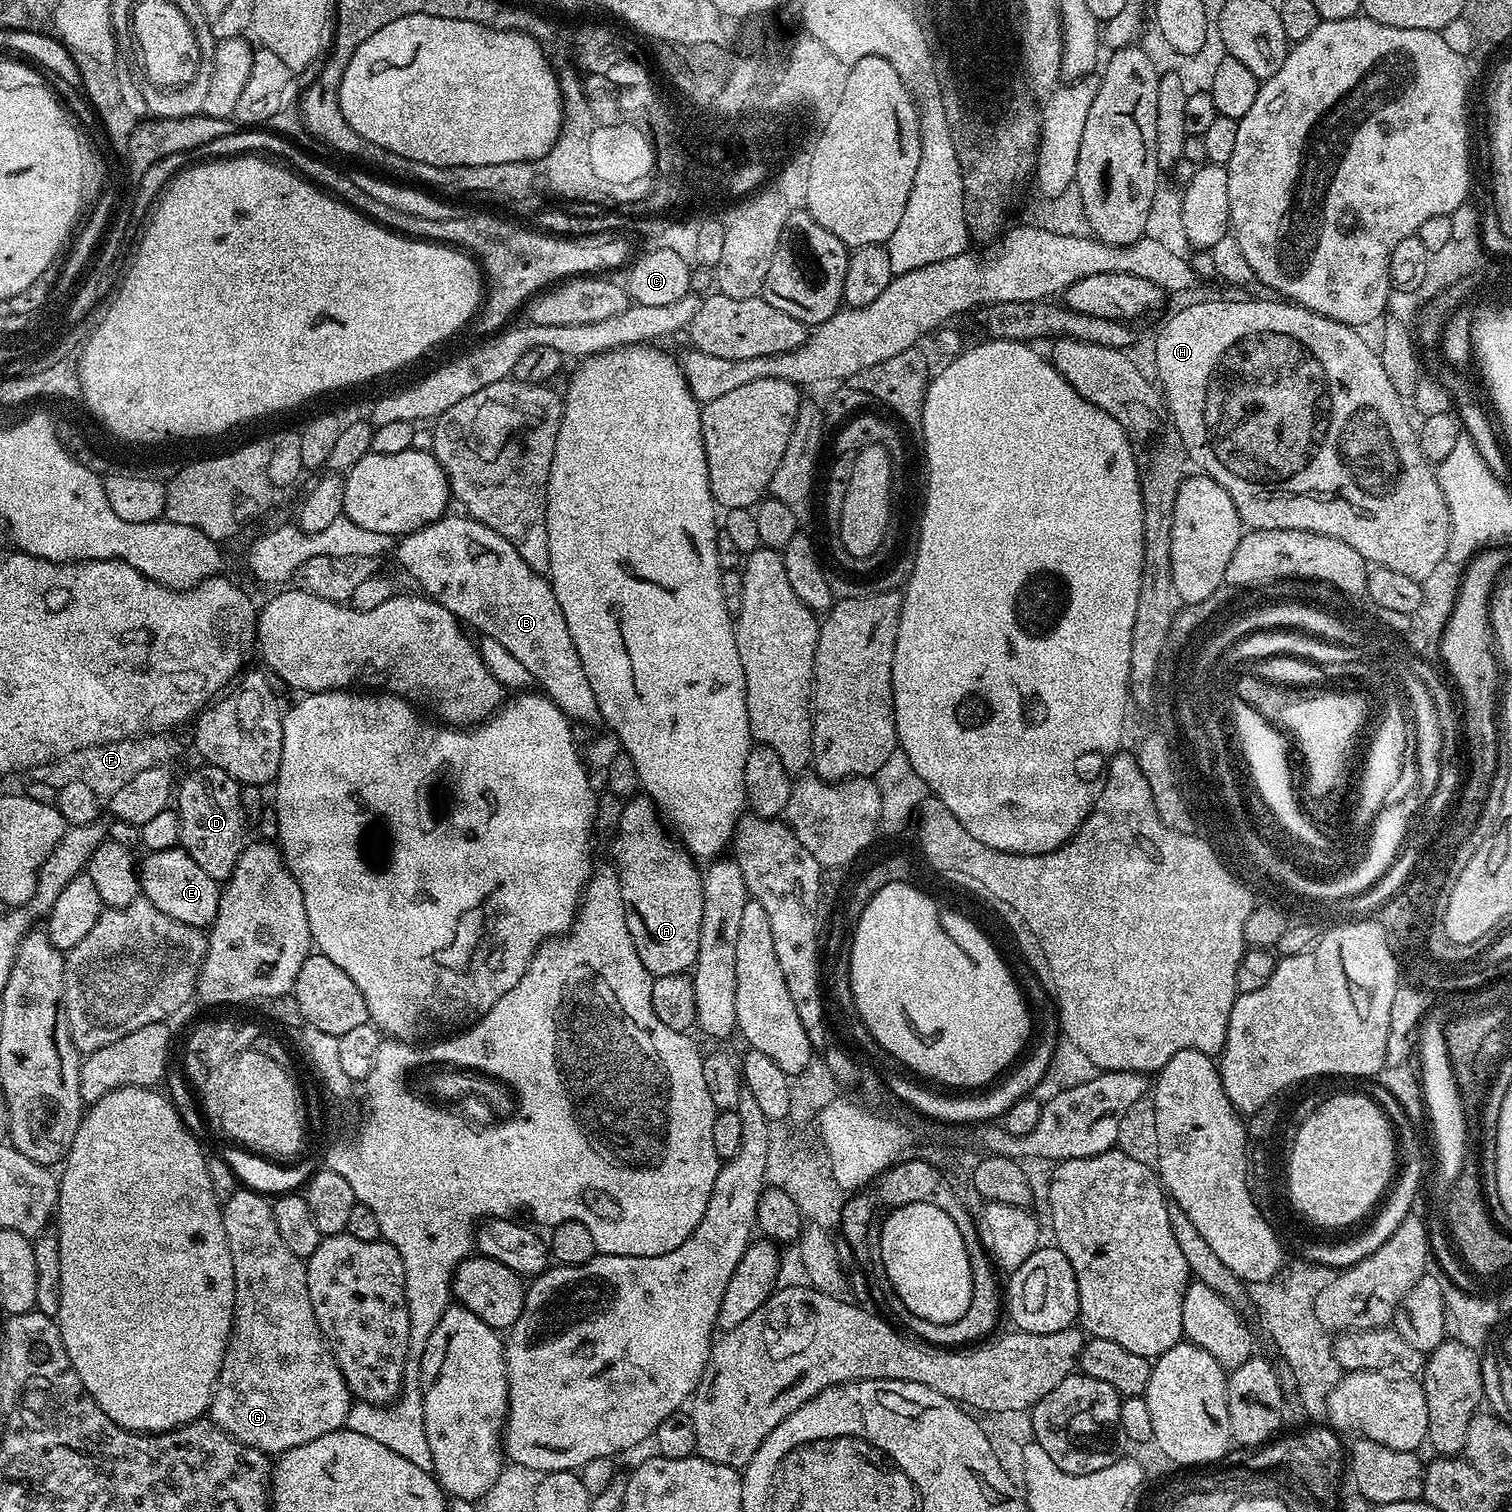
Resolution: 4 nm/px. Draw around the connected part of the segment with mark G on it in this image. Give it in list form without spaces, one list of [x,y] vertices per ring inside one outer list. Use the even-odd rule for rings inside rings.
[[[237,1187],[233,1196],[223,1201],[224,1225],[226,1226],[226,1238],[230,1246],[230,1258],[234,1258],[234,1282],[236,1283],[236,1313],[232,1319],[232,1337],[228,1340],[228,1349],[222,1362],[220,1377],[216,1380],[216,1387],[212,1390],[212,1403],[210,1405],[210,1419],[226,1434],[230,1434],[238,1442],[242,1442],[251,1448],[257,1448],[265,1454],[279,1454],[289,1452],[294,1446],[306,1446],[306,1442],[314,1442],[314,1438],[322,1438],[322,1434],[336,1432],[345,1427],[348,1415],[354,1403],[352,1391],[346,1386],[346,1378],[338,1366],[338,1362],[332,1356],[327,1340],[320,1332],[318,1322],[314,1318],[314,1306],[310,1306],[310,1290],[306,1286],[306,1264],[301,1257],[294,1254],[282,1242],[282,1234],[278,1234],[278,1225],[274,1222],[274,1210],[272,1200],[267,1195],[260,1195],[250,1189]]]

